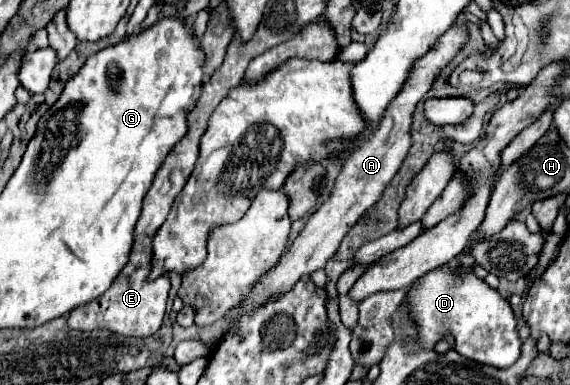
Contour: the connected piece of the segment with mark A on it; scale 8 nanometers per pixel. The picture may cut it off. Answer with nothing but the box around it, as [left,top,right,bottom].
[212,21,468,347]

